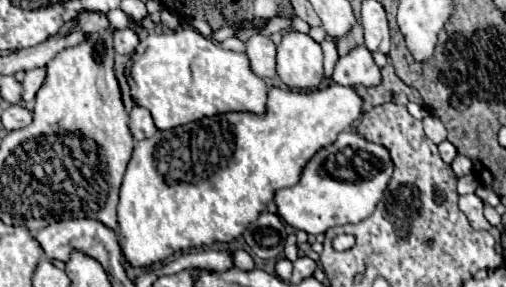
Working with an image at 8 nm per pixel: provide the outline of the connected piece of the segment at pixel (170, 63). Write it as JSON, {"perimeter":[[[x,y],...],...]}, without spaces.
{"perimeter":[[[185,26],[171,34],[149,34],[141,38],[131,58],[127,82],[135,106],[151,112],[157,130],[215,116],[229,110],[261,112],[267,102],[267,86],[249,70],[249,58],[239,52],[223,50],[217,42],[203,38]]]}

